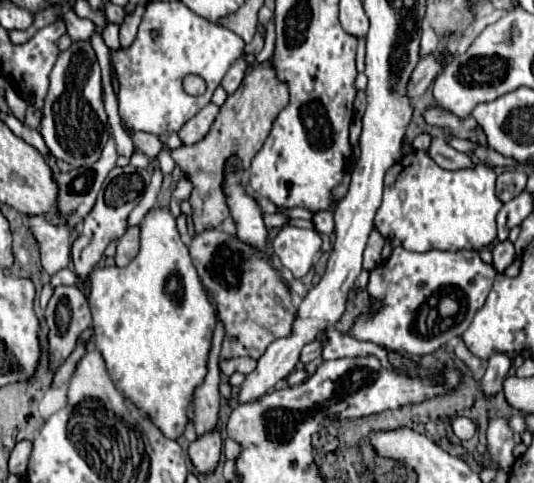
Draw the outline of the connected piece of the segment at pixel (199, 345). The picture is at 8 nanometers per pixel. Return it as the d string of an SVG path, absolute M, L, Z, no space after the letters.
M154 206L142 220L142 226L140 226L140 252L138 256L124 268L96 268L92 274L90 274L90 286L92 286L92 292L88 296L88 302L90 302L90 308L92 308L92 328L94 328L94 348L102 354L104 362L106 362L106 368L108 368L108 374L114 382L114 386L120 390L120 394L124 394L126 398L130 398L140 410L144 410L152 424L160 428L160 432L166 436L166 438L172 438L176 440L178 436L182 436L184 428L186 428L186 410L188 406L194 402L194 390L196 386L200 386L200 382L204 382L204 374L208 372L206 370L206 362L208 362L208 350L212 348L212 334L214 334L214 326L216 326L216 312L206 296L206 290L196 274L196 268L192 264L192 258L188 254L188 248L186 244L180 240L180 234L176 230L176 222L174 222L174 216L164 210L162 206Z

